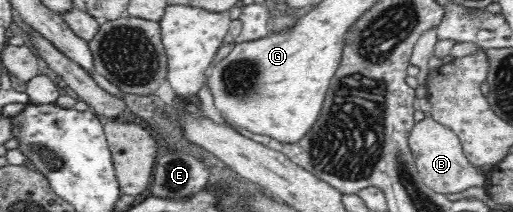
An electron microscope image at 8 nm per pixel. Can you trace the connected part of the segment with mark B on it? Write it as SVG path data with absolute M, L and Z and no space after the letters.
M425 117L420 122L413 125L408 138L416 167L424 186L432 191L441 194L451 194L451 192L461 192L471 186L483 187L486 175L479 175L477 167L469 162L463 152L463 145L460 138L450 129L433 120L433 117Z

